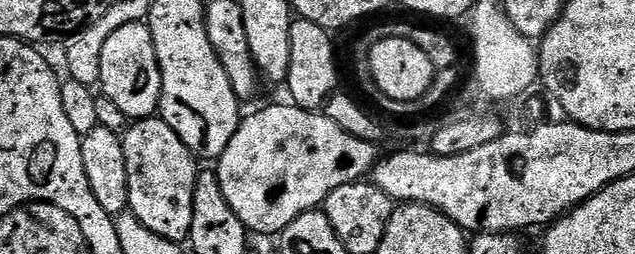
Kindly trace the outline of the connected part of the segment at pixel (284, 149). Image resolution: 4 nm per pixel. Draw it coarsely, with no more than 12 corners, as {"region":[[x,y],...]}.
{"region":[[323,112],[247,115],[214,166],[253,235],[361,181],[377,143]]}

